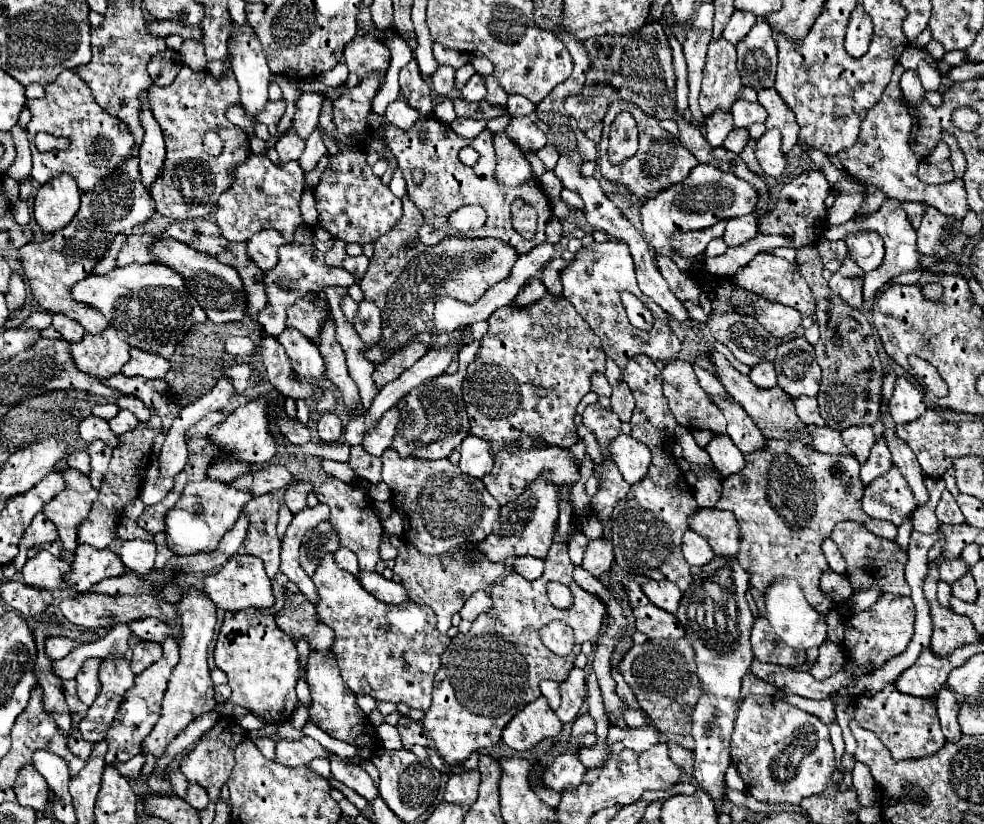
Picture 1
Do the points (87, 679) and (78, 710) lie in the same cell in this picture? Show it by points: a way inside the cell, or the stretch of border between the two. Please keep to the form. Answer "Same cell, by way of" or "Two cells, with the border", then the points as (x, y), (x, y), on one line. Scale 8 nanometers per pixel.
Two cells, with the border (75, 679), (78, 696), (80, 697), (80, 700), (84, 702), (84, 704), (86, 704), (87, 707), (89, 707)

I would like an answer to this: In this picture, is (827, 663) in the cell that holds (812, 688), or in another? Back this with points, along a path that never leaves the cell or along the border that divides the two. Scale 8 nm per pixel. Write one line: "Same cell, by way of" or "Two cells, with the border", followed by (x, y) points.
Two cells, with the border (810, 671), (814, 678), (825, 680), (843, 669)

